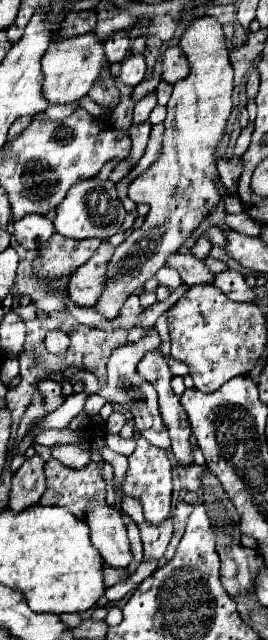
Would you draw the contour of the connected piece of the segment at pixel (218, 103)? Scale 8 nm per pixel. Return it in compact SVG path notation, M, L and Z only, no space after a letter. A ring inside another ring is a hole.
M214 16L194 18L184 30L178 46L188 58L190 74L174 84L174 92L168 102L168 116L164 120L166 132L162 156L144 174L134 178L128 188L130 200L136 204L146 202L150 212L146 222L136 228L130 238L116 246L116 252L108 262L104 290L100 300L92 306L108 320L116 318L126 300L164 266L170 254L178 252L184 240L200 226L202 218L208 216L222 198L214 186L214 148L224 134L224 126L232 110L234 88L222 24Z

